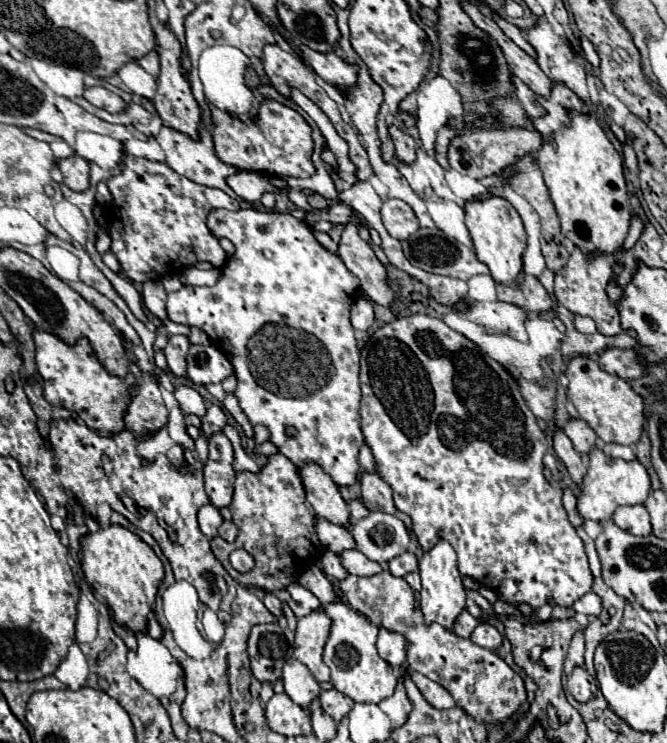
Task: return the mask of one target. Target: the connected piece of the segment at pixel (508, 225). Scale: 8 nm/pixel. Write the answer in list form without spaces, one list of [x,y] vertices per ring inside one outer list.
[[[485,197],[465,203],[465,225],[471,233],[477,259],[489,267],[491,277],[497,283],[513,283],[523,269],[523,251],[527,233],[517,209],[503,197]]]

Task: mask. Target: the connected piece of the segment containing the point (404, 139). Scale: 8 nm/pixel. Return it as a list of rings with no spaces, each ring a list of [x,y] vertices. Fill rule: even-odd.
[[[391,125],[389,127],[389,135],[393,139],[393,145],[395,145],[395,159],[399,163],[413,163],[415,159],[415,151],[417,151],[417,145],[415,145],[415,139],[407,133],[403,133],[397,125]]]

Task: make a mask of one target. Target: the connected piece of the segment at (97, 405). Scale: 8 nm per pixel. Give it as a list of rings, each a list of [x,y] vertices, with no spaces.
[[[35,331],[33,339],[35,339],[35,353],[37,353],[37,367],[45,381],[43,385],[45,399],[51,405],[67,407],[75,411],[95,431],[103,431],[103,433],[121,431],[123,411],[129,403],[125,381],[107,375],[107,371],[95,357],[89,343],[83,339],[75,347],[69,347],[61,339],[45,331]]]

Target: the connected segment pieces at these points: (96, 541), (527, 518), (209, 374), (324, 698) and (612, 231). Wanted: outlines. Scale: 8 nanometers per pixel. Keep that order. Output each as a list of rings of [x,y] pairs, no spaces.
[[[109,525],[105,529],[99,529],[97,533],[87,533],[87,537],[83,537],[81,541],[81,549],[81,567],[85,581],[97,595],[107,601],[115,623],[127,627],[133,633],[147,631],[147,617],[153,609],[157,589],[163,581],[163,565],[153,549],[145,545],[135,533],[119,525]]]
[[[417,313],[417,315],[395,319],[393,323],[383,325],[371,335],[371,345],[367,345],[361,353],[361,391],[363,391],[363,397],[361,397],[359,415],[361,415],[361,431],[365,435],[365,443],[373,451],[379,475],[393,489],[395,507],[413,519],[413,533],[417,535],[417,541],[423,547],[423,551],[429,551],[429,547],[433,547],[437,539],[445,539],[457,553],[459,573],[463,577],[471,577],[479,581],[483,587],[493,589],[499,595],[499,599],[515,607],[519,603],[527,603],[531,605],[531,609],[539,609],[543,605],[571,607],[579,597],[591,591],[593,575],[589,569],[585,545],[575,533],[575,527],[567,519],[567,513],[561,503],[561,489],[551,487],[547,479],[543,477],[543,455],[549,449],[549,439],[539,429],[535,415],[531,413],[531,409],[527,407],[527,401],[523,399],[519,391],[519,385],[497,361],[493,361],[473,341],[453,331],[441,319]]]
[[[191,345],[187,355],[187,375],[199,385],[221,383],[225,377],[233,375],[233,367],[217,347]]]
[[[337,689],[325,691],[325,693],[319,697],[319,703],[321,703],[323,711],[335,719],[335,723],[339,723],[339,721],[353,709],[353,705],[355,705],[347,695],[339,693]]]
[[[553,85],[551,97],[539,97],[539,103],[547,109],[547,115],[533,123],[533,127],[545,139],[545,145],[537,153],[537,165],[541,167],[545,185],[555,205],[561,223],[561,233],[571,239],[581,251],[585,251],[585,255],[611,255],[613,251],[621,249],[631,219],[627,183],[623,177],[623,157],[603,133],[593,109],[579,101],[579,97],[565,85]]]

